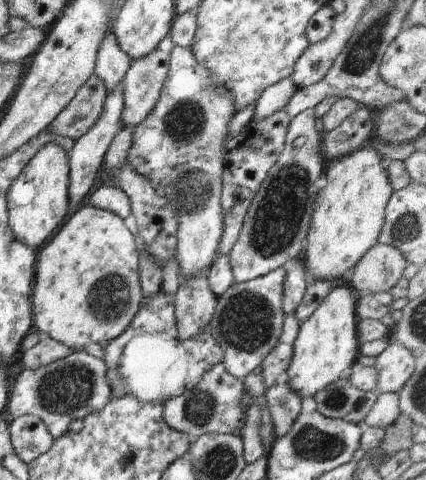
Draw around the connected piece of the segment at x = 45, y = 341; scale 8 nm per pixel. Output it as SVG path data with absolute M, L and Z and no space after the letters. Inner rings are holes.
M41 335L39 343L31 349L20 352L17 357L27 370L36 370L45 367L54 361L61 361L73 353L73 349L55 341L49 335Z

